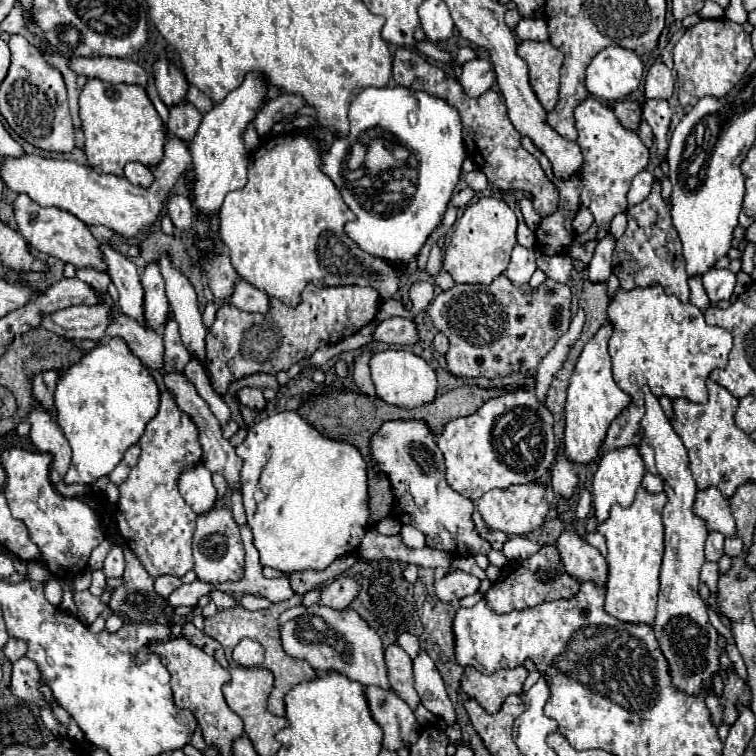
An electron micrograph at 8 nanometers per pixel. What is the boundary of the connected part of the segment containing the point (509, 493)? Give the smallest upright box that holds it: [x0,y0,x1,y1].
[475,480,551,536]

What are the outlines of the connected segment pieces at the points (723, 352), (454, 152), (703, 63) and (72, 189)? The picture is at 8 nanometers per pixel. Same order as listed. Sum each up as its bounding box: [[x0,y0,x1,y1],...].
[[601,284,733,454],[319,86,467,266],[673,18,755,108],[1,136,191,238]]

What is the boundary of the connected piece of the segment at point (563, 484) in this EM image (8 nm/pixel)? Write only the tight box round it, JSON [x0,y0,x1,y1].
[553,450,577,498]

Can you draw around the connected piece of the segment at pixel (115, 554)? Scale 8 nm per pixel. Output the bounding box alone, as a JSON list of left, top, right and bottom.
[103,546,125,578]

